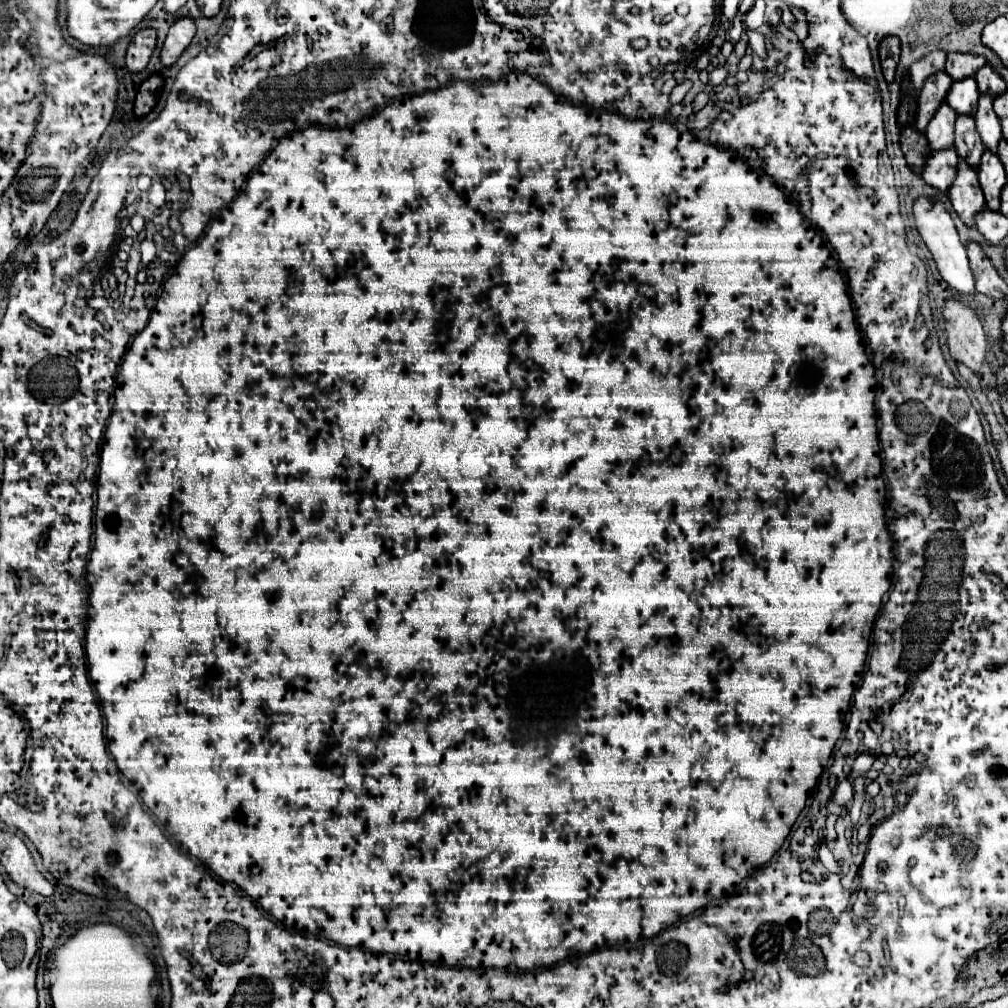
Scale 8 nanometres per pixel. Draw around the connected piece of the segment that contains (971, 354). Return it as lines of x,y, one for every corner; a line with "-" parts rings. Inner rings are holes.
947,299
943,317
951,357
977,373
987,351
987,341
977,311
965,301

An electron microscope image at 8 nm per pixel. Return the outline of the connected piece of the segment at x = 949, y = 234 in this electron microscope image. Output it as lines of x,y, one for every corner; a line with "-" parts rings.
921,195
913,203
913,217
915,217
915,227
917,227
923,243
931,251
933,261
935,261
935,265
937,265
943,281
949,287
953,287
957,293
975,293
973,273
969,269
969,259
967,259
965,245
961,243
961,239
957,235
957,229
955,229
955,223
953,223
949,211
943,207
943,203
937,201
937,199
933,199
933,197

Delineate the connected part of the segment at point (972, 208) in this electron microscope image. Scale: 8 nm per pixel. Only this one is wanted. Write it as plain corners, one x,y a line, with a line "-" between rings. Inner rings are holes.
959,159
957,167
959,167
957,177
947,193
949,193
949,199
951,199
957,215
967,225
973,225
975,215
985,207
985,197
981,193
979,181
977,181
977,171
973,171
973,167
961,159

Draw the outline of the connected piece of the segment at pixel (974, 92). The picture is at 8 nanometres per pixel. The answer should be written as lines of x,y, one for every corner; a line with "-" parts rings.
965,77
961,81
955,81
945,97
951,109
959,115
973,115
977,111
977,99
979,99
979,89
975,77

